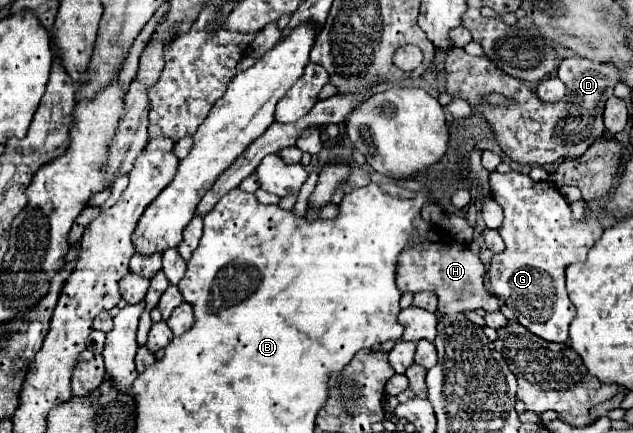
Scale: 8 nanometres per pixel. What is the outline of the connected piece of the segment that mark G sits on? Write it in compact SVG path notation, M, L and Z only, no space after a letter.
M491 173L491 195L493 199L503 207L505 219L499 227L499 235L505 241L505 251L493 255L489 265L489 291L499 297L507 307L515 309L517 321L527 327L531 333L535 333L541 339L555 341L555 343L567 343L569 339L569 323L575 317L575 305L569 301L565 291L565 267L569 263L585 261L587 251L593 247L593 243L601 237L603 227L599 223L599 215L585 215L583 219L575 221L571 215L569 201L549 185L549 181L533 181L525 173Z

